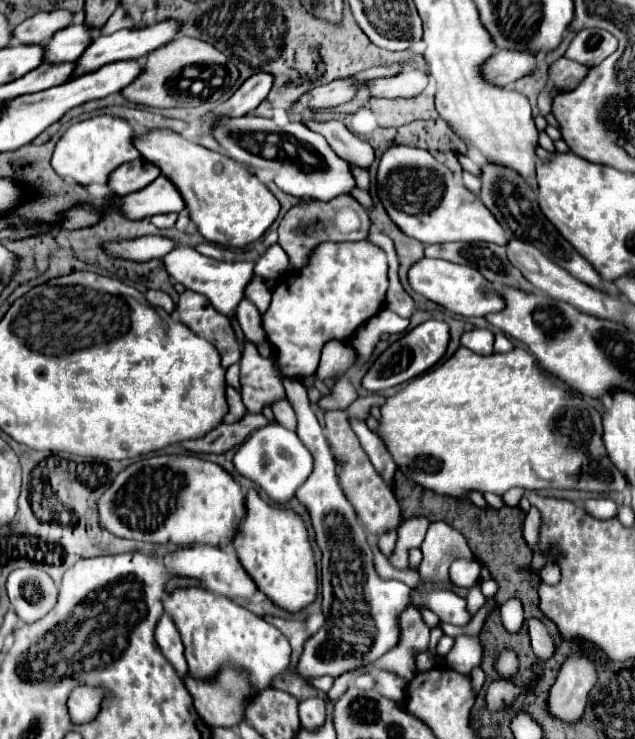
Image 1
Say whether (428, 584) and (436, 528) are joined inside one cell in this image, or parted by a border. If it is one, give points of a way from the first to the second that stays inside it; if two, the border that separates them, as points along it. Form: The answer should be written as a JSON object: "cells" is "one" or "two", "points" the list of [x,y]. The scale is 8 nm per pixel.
{"cells":"one","points":[[436,555]]}

